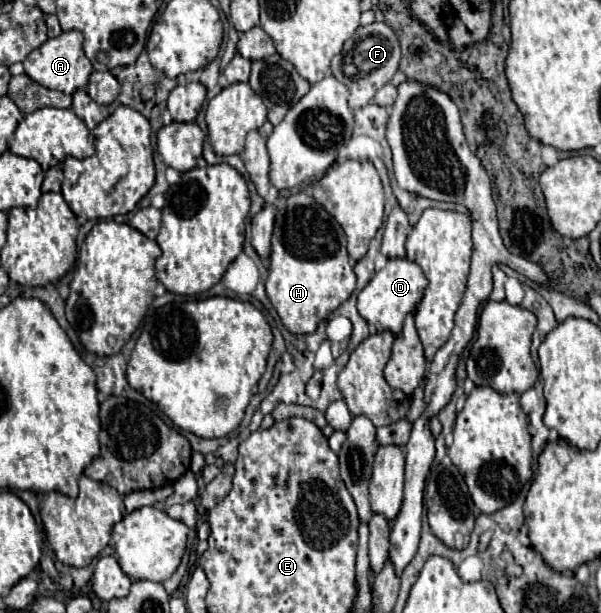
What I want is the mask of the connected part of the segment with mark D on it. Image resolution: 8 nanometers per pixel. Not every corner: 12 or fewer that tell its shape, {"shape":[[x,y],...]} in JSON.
{"shape":[[389,260],[361,290],[357,310],[375,332],[397,336],[427,278]]}

